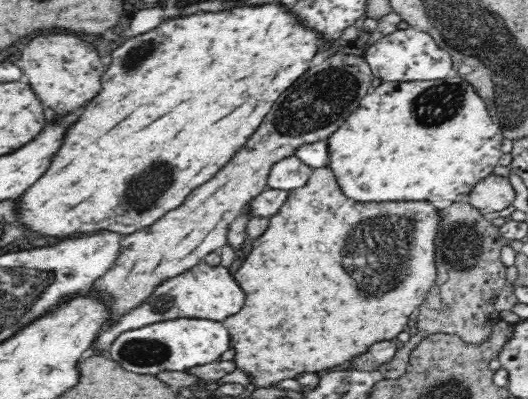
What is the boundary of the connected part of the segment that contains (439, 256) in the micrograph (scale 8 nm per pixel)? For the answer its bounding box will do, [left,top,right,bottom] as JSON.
[379,202,511,379]

